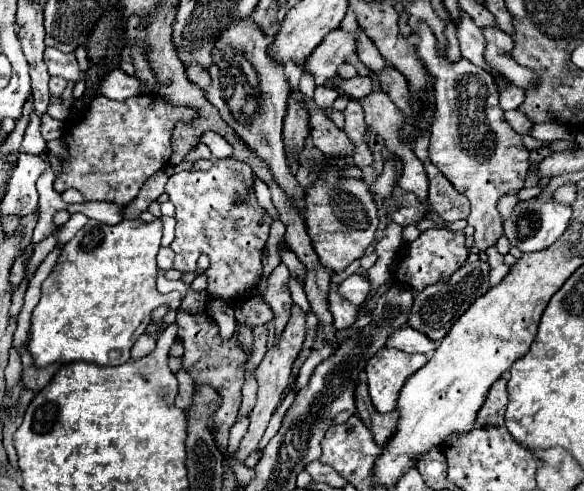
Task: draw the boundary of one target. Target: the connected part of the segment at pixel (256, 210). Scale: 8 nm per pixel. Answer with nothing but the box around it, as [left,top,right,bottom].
[166,157,272,305]

